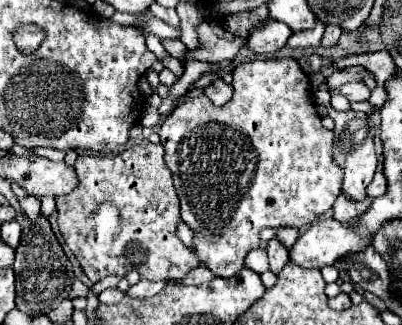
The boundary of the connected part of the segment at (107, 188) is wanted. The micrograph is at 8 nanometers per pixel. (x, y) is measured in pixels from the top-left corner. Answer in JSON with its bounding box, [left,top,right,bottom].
[56,143,200,283]

